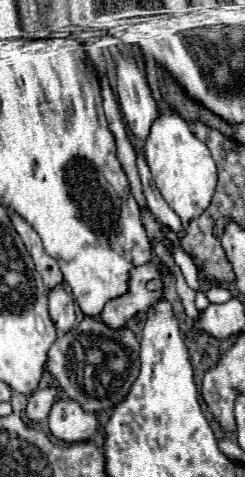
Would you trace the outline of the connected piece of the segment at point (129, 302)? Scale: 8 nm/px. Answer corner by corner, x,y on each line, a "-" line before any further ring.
152,262
134,266
130,270
128,290
122,296
116,296
106,302
106,306
100,314
104,324
108,324
110,328
122,328
130,318
146,312
148,304
152,304
152,300
156,300
156,296
152,296
152,292
146,290
146,282
152,280
152,276
162,276
162,274
164,274
162,266
152,264

